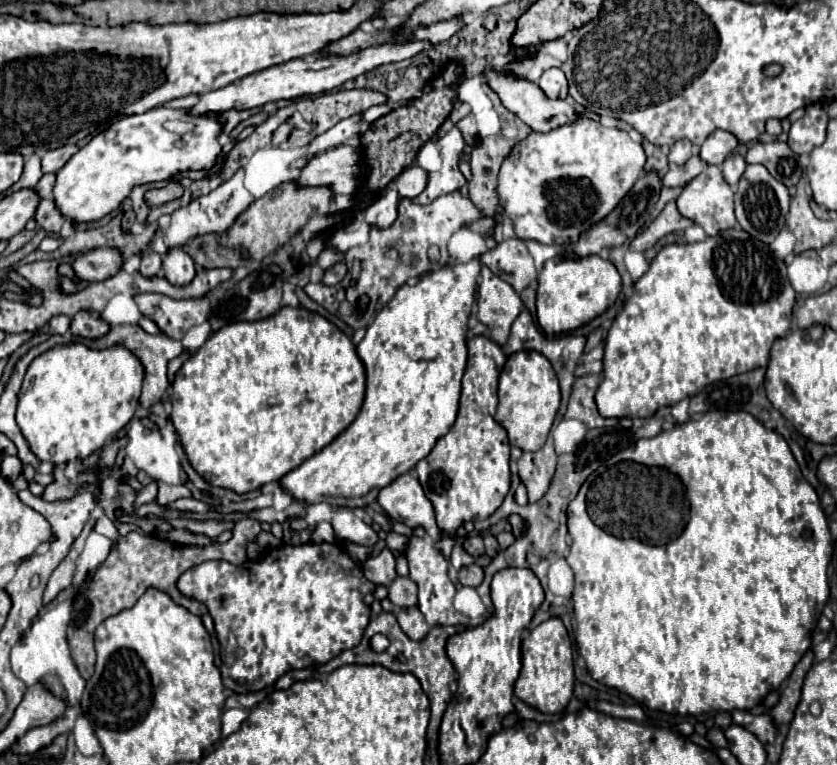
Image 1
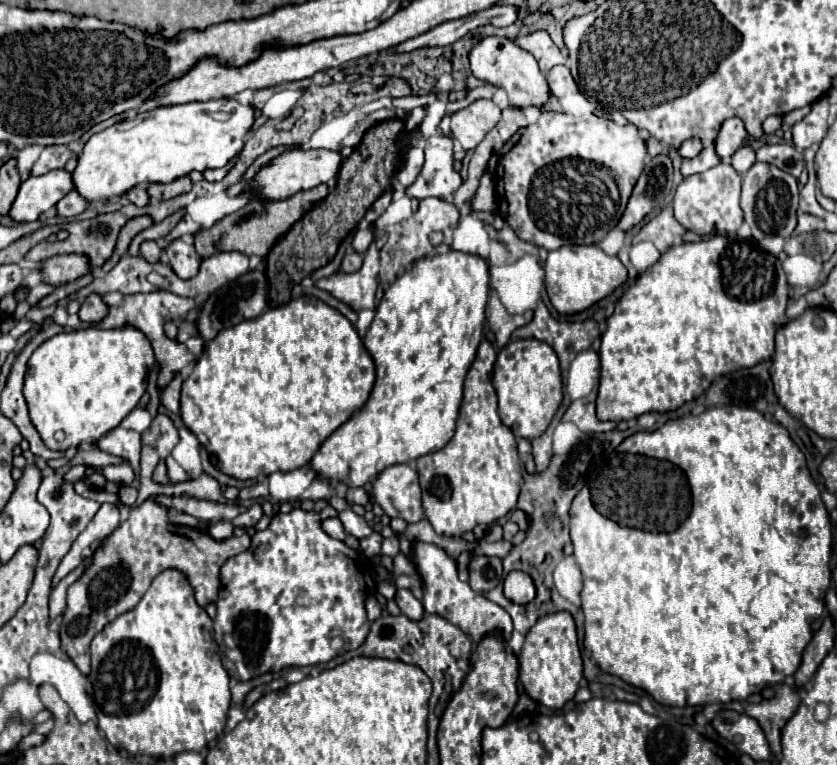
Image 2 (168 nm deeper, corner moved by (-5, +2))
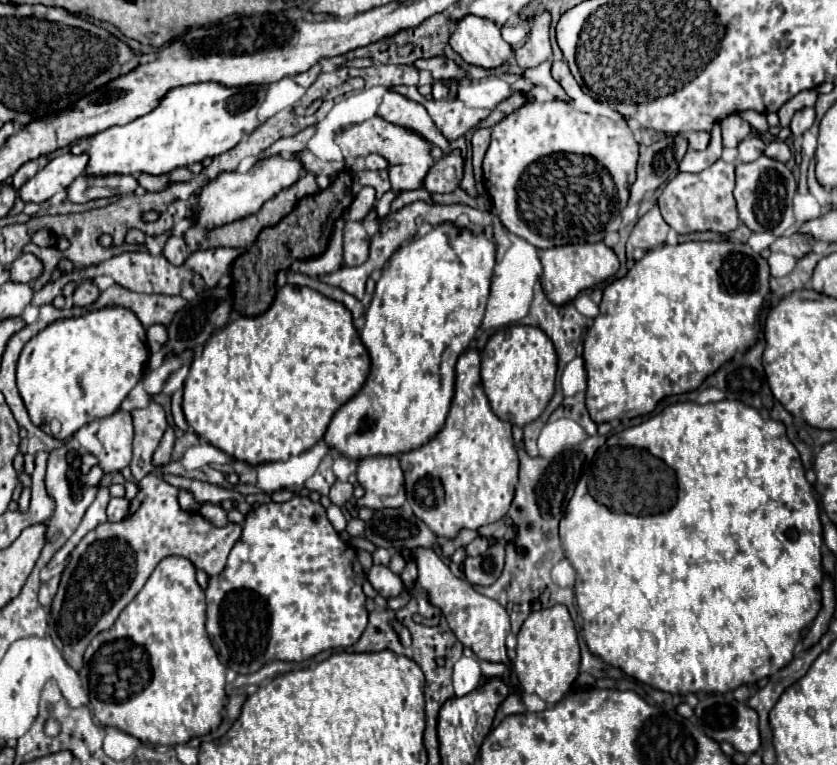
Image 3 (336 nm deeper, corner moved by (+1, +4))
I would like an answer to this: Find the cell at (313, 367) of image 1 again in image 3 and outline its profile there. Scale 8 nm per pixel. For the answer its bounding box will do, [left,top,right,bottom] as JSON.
[182,285,370,465]

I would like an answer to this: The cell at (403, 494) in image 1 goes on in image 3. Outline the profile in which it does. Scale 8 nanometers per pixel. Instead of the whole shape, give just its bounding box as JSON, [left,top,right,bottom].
[358,455,406,509]

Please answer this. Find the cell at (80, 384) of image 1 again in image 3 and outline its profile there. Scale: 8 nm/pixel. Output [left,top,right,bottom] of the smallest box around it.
[16,307,146,441]

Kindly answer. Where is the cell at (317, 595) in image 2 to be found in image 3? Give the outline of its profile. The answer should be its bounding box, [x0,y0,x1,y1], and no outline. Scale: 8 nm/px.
[206,495,368,675]

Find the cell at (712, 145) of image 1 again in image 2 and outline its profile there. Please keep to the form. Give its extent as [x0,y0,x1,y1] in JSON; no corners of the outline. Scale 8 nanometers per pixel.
[716,117,748,163]

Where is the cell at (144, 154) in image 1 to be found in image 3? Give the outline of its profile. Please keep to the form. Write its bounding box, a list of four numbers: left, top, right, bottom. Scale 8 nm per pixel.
[84,83,268,175]

